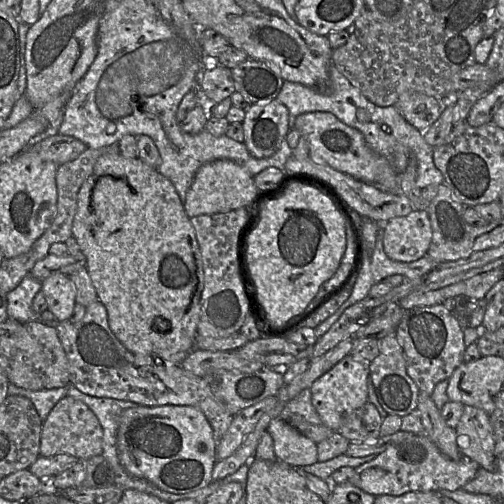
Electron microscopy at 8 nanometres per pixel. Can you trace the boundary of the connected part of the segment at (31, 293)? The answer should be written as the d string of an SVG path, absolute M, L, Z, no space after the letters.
M28 274L15 289L6 293L8 319L21 323L39 321L56 327L59 321L50 319L43 321L41 314L33 309L33 299L40 289L41 281Z

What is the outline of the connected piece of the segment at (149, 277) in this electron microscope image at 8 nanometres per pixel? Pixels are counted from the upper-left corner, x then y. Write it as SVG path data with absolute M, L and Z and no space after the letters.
M118 147L109 149L95 162L91 175L83 182L77 197L77 210L72 223L72 237L86 257L86 268L96 290L98 300L105 306L108 325L115 337L135 354L160 358L181 365L184 359L195 349L197 325L201 311L201 294L204 287L204 273L199 245L194 228L186 215L182 202L172 182L141 159L126 158L119 153Z

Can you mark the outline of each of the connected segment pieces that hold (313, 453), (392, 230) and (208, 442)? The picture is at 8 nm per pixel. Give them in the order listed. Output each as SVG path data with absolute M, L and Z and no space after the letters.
M280 417L272 419L267 430L273 439L277 460L291 467L318 462L317 444Z
M412 210L408 215L395 217L383 224L383 248L394 261L414 262L428 252L432 239L432 229L426 210Z
M191 405L128 408L120 416L117 431L118 456L125 470L174 494L194 492L212 482L217 441L204 413Z

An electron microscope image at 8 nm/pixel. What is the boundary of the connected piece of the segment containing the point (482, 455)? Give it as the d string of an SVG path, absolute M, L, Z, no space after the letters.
M465 406L455 431L457 438L460 435L469 438L469 444L462 449L463 455L489 472L495 472L497 456L490 415L480 408Z

